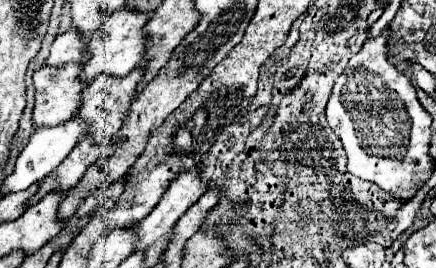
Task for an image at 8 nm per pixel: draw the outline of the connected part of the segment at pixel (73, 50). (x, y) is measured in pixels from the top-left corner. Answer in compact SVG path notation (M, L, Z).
M67 30L55 38L45 64L65 66L65 64L85 64L85 60L89 60L87 38L79 36L75 30Z

